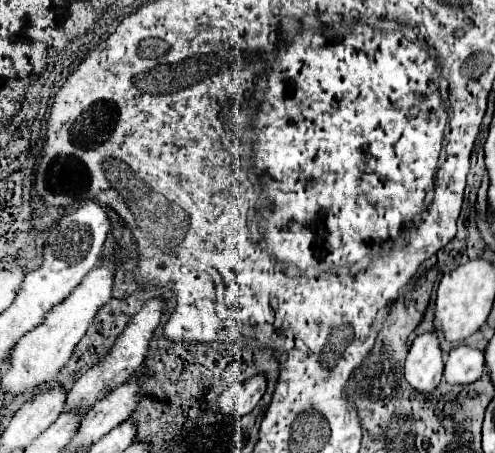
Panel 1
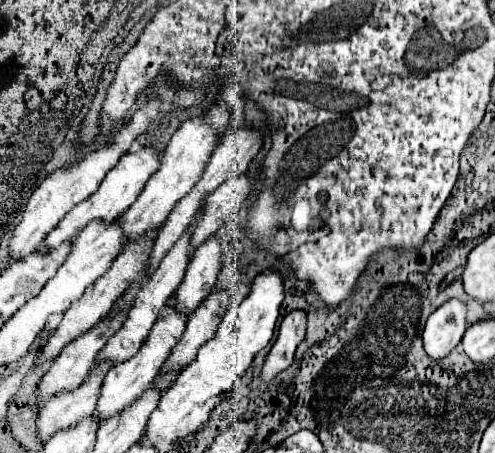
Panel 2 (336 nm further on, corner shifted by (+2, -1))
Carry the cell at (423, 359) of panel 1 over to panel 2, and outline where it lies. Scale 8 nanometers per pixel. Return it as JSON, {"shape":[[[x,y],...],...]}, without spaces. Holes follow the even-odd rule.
{"shape":[[[460,300],[444,302],[424,326],[424,350],[432,360],[446,358],[466,332],[466,306]]]}

